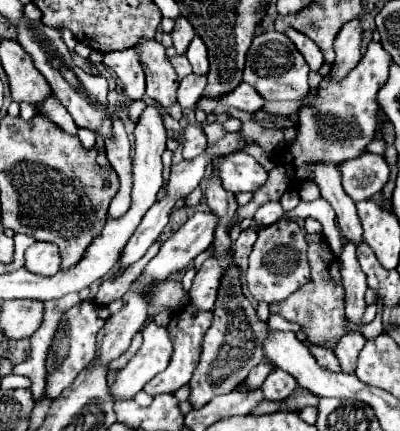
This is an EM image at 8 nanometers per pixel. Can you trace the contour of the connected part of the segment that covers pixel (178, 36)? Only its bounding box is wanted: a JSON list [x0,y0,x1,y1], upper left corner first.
[171,16,195,56]

